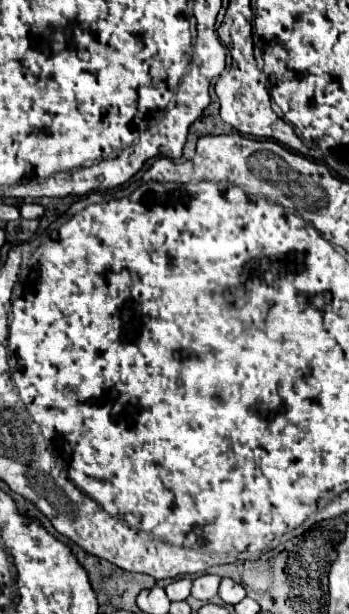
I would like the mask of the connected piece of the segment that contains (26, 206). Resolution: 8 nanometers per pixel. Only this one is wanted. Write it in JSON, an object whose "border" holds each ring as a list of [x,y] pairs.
{"border":[[[24,202],[20,206],[20,214],[26,220],[34,220],[34,218],[40,218],[44,214],[44,206],[42,204],[34,204],[34,202]]]}

